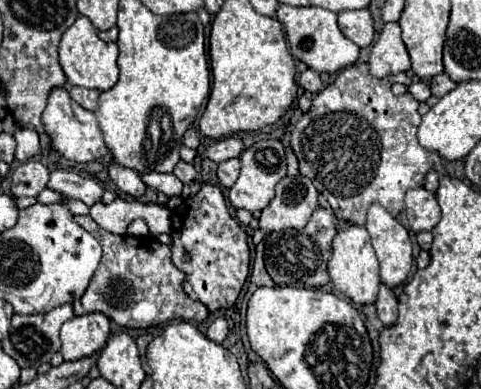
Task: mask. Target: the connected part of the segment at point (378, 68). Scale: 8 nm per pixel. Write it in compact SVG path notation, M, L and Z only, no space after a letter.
M387 23L379 33L377 43L371 49L367 71L375 77L387 77L407 71L411 65L405 43L401 41L401 29L397 23Z

